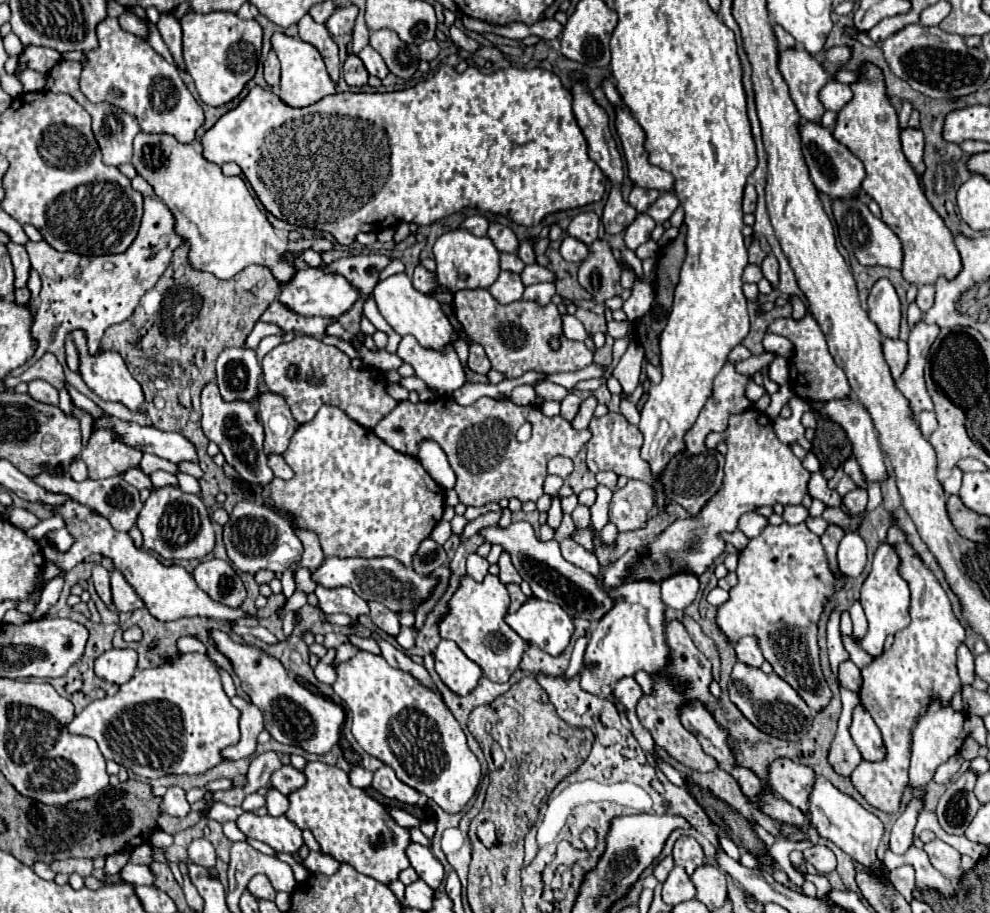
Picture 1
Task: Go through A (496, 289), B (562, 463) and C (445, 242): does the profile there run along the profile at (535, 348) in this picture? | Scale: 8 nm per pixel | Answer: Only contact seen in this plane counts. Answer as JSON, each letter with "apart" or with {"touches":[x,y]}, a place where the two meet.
{"A":{"touches":[501,302]},"B":"apart","C":{"touches":[470,289]}}

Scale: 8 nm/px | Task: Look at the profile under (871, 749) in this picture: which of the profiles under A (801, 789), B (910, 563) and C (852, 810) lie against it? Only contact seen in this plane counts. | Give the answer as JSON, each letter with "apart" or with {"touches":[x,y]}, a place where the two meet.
{"A":"apart","B":{"touches":[879,731]},"C":"apart"}

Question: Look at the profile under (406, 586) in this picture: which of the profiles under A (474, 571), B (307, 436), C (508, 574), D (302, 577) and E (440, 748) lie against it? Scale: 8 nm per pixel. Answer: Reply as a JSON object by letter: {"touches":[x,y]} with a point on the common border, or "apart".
{"A":"apart","B":{"touches":[371,557]},"C":"apart","D":{"touches":[313,578]},"E":"apart"}

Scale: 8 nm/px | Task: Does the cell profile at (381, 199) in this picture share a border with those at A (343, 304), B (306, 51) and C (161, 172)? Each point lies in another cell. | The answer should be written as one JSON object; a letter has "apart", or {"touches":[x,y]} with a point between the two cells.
{"A":"apart","B":{"touches":[304,106]},"C":{"touches":[206,158]}}

